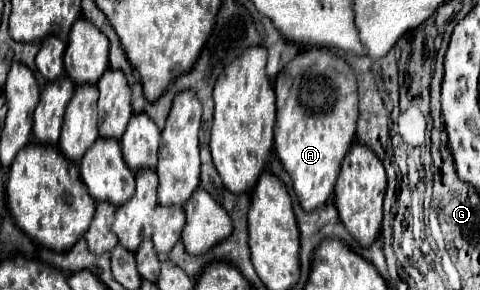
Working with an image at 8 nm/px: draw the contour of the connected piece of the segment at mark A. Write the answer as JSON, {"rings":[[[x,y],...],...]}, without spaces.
{"rings":[[[312,48],[298,54],[292,62],[284,66],[284,70],[278,74],[274,82],[274,92],[276,92],[276,106],[278,106],[278,118],[274,128],[274,150],[284,170],[290,174],[294,182],[294,192],[300,200],[300,206],[306,212],[312,212],[324,206],[326,200],[332,196],[340,164],[346,152],[350,150],[350,144],[354,142],[356,120],[358,120],[356,78],[350,66],[342,58],[336,58],[326,48]]]}

